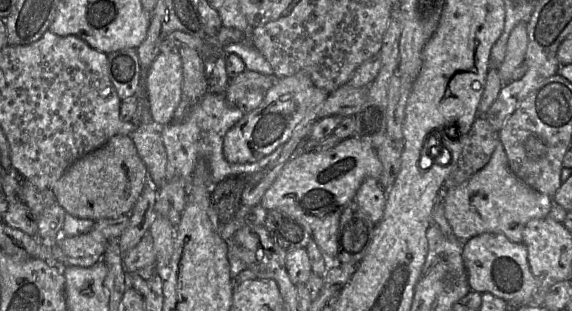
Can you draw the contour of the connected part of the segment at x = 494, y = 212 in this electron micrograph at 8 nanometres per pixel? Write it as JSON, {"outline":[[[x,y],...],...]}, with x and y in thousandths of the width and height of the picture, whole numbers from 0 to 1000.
{"outline":[[[872,453],[853,524],[808,592],[780,608],[774,662],[778,698],[804,775],[844,752],[879,752],[892,775],[913,781],[918,723],[958,695],[965,633],[911,582],[892,543],[879,463]]]}

